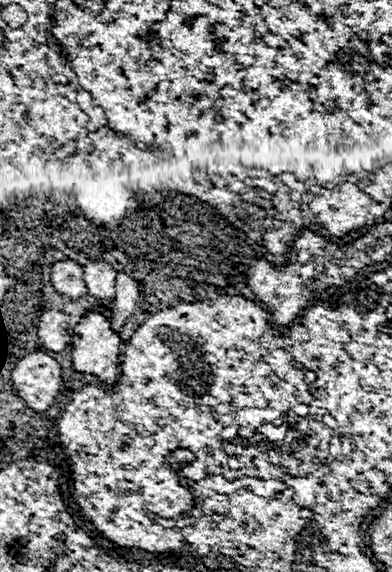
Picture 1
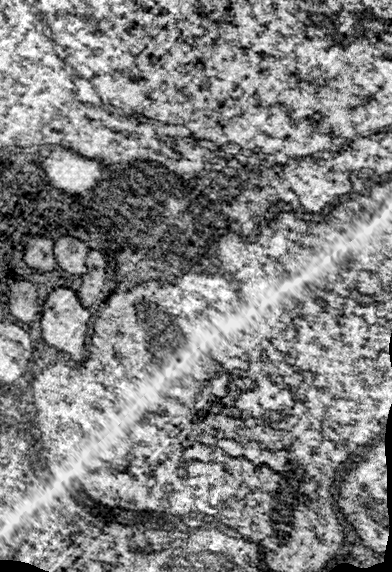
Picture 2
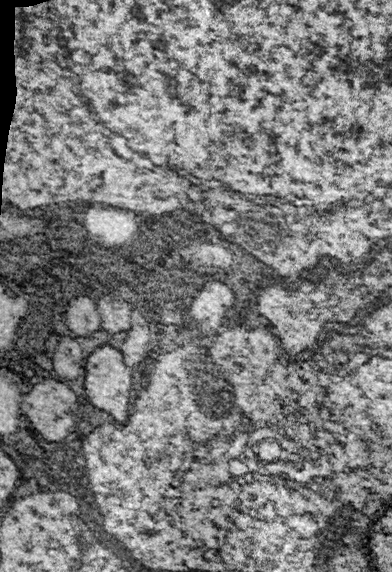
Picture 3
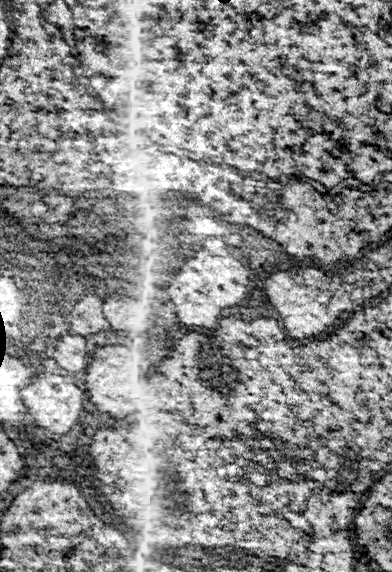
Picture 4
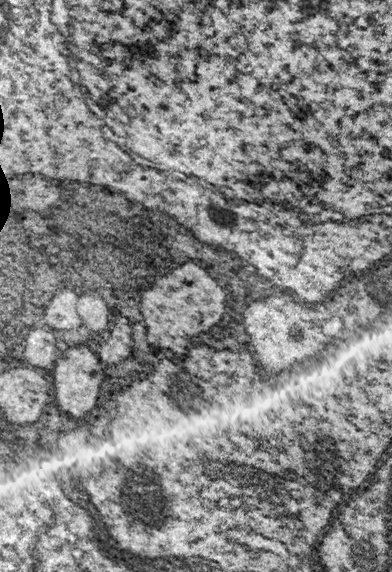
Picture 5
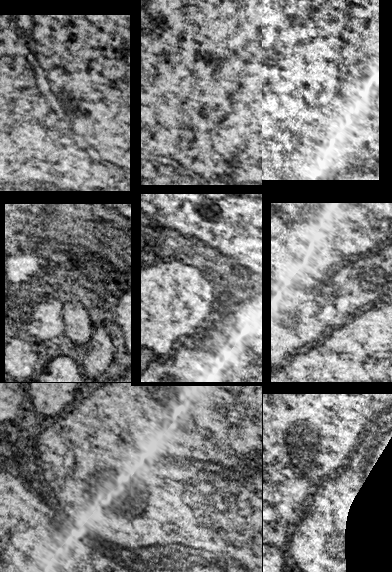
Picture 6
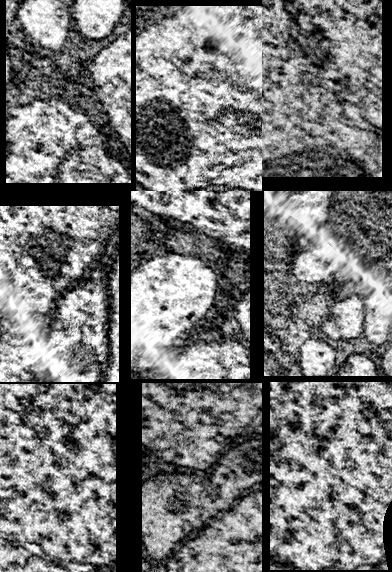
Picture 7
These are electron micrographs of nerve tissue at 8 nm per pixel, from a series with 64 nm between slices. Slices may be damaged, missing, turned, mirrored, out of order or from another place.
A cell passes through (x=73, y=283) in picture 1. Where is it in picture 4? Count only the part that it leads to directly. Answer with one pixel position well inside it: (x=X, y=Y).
(x=89, y=310)

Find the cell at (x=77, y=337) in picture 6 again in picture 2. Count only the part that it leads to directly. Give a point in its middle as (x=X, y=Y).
(x=71, y=253)

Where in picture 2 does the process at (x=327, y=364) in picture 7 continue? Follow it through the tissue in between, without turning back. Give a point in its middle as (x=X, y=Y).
(x=25, y=305)

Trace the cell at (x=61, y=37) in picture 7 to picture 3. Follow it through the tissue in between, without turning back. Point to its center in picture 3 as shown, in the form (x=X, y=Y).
(x=52, y=408)

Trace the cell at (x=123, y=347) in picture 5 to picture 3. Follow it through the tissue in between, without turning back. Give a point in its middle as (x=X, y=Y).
(x=134, y=350)

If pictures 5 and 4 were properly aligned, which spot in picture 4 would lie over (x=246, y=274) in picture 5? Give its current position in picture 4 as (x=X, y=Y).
(x=269, y=252)

